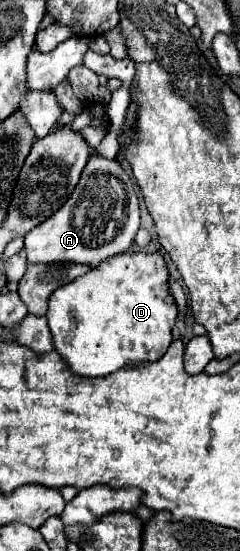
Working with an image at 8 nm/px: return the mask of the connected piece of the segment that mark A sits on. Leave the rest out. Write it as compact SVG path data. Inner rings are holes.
M91 156L71 198L47 218L47 222L39 224L25 236L23 250L27 254L27 264L75 262L95 268L107 258L127 252L137 230L139 198L131 176L117 160ZM119 186L127 186L127 190L121 190Z

